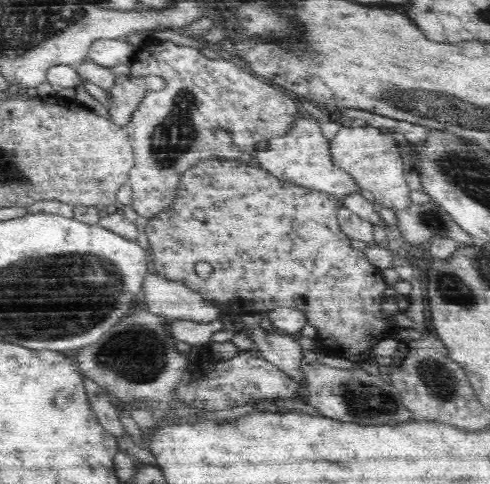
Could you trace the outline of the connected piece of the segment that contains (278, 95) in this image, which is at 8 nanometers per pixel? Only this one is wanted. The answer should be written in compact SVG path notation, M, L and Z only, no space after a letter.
M172 41L158 42L158 44L154 44L154 46L146 46L146 48L142 48L142 50L138 52L136 60L134 60L134 62L130 62L129 66L130 77L141 78L153 75L162 78L167 84L165 91L163 92L147 92L144 95L144 98L138 103L136 110L134 110L134 114L132 114L130 122L128 122L125 126L126 132L131 138L131 145L135 160L134 168L132 168L129 173L128 182L128 184L132 186L133 192L131 199L132 206L134 210L140 214L140 216L144 216L147 220L154 218L156 214L159 214L160 211L166 210L166 208L170 206L170 200L172 200L172 198L174 198L174 194L176 194L174 186L178 186L178 178L182 178L182 170L188 170L190 166L194 166L194 162L202 162L202 160L206 160L206 158L226 158L226 160L236 158L240 160L240 156L242 156L242 154L253 155L254 148L256 148L256 144L258 144L258 142L262 142L262 140L268 141L271 138L285 135L290 129L292 129L293 122L304 113L300 104L296 104L294 102L291 94L284 92L281 88L276 88L274 85L262 84L262 80L258 80L256 76L252 76L252 74L244 72L242 68L234 66L234 64L232 64L232 62L228 62L228 60L222 60L220 57L217 59L208 58L200 53L199 48L178 46L172 43Z

